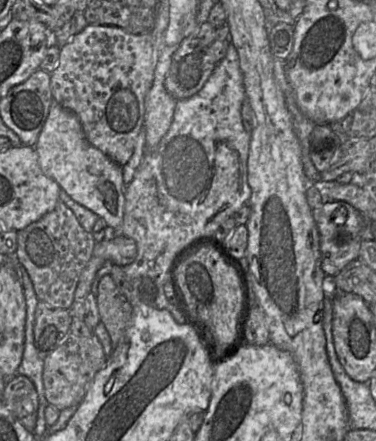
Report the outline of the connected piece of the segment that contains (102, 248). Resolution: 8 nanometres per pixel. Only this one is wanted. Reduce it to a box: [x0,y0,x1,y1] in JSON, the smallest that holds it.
[74,235,137,302]

